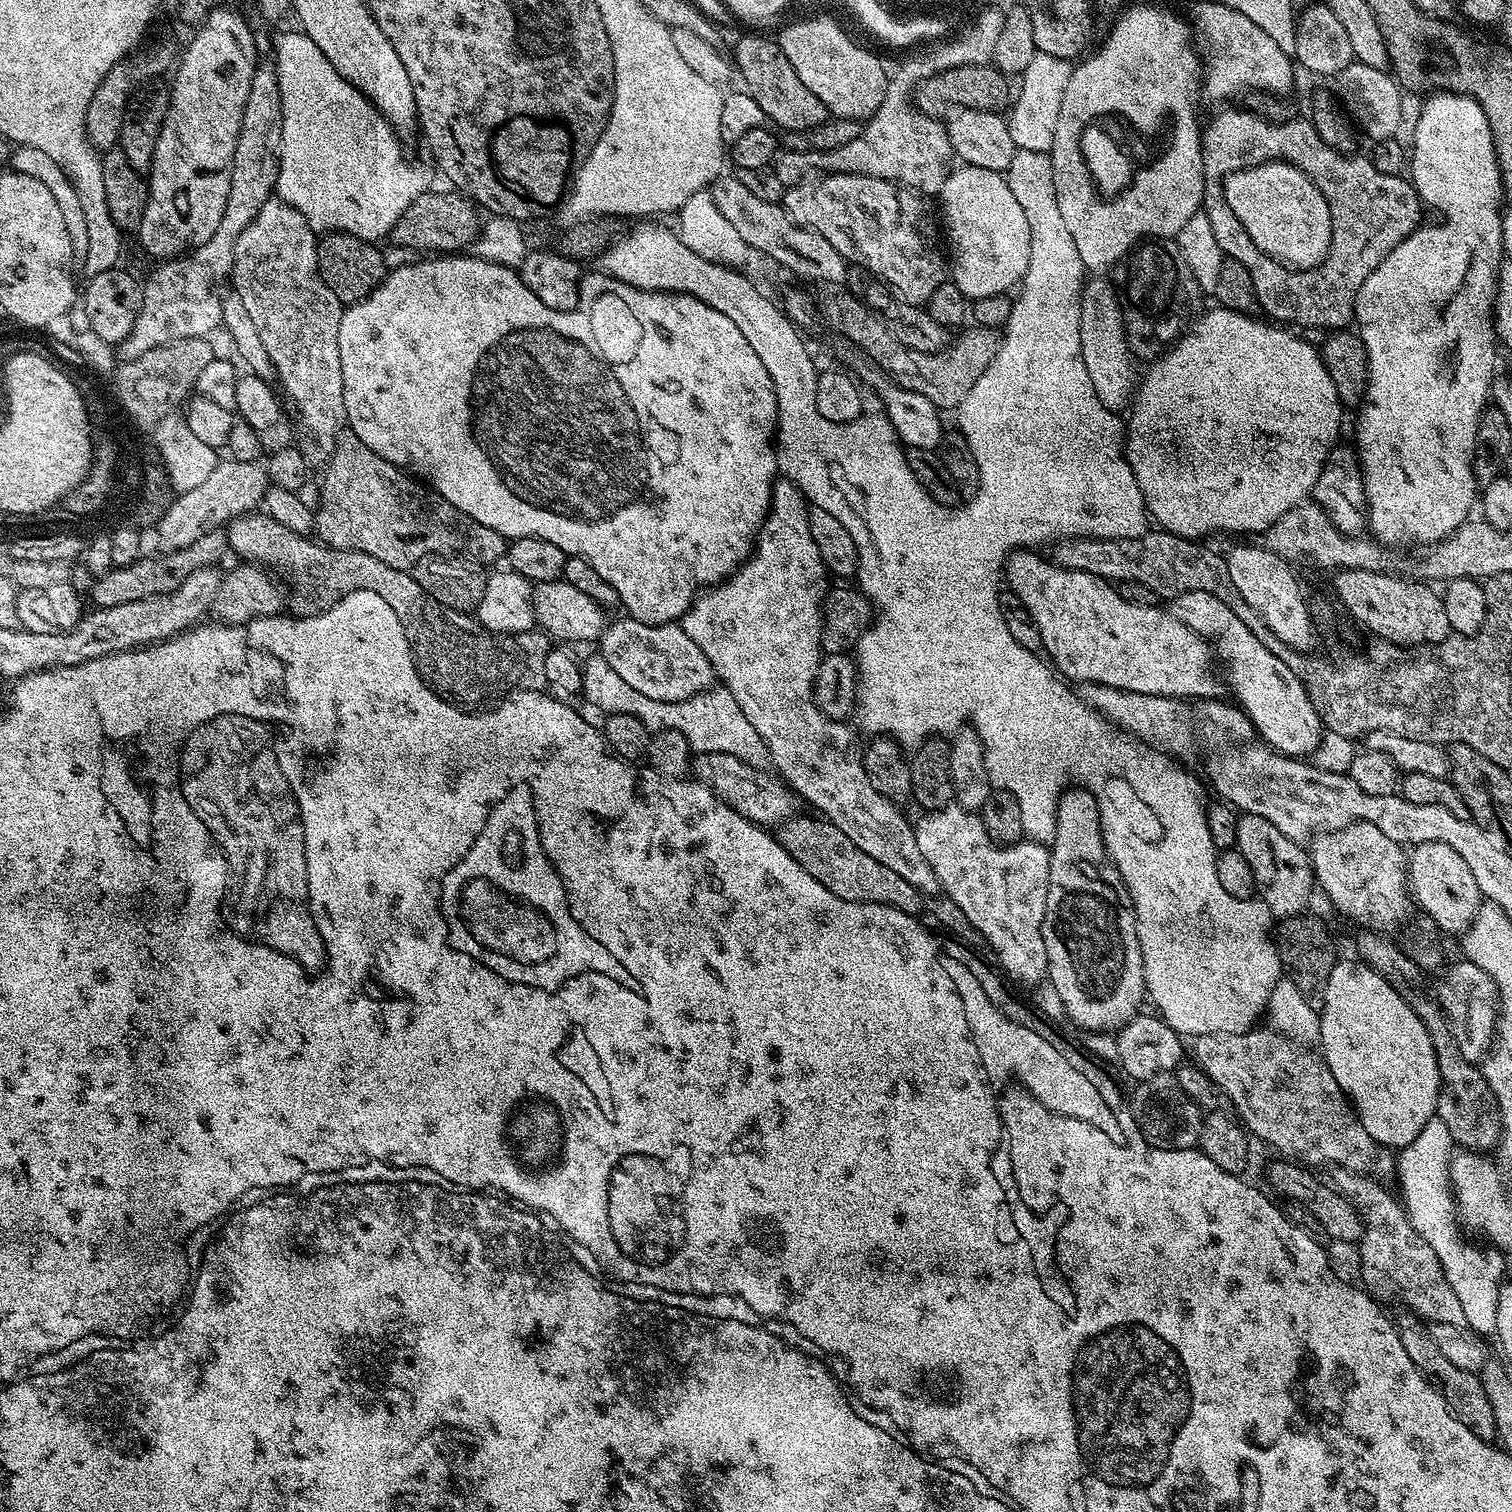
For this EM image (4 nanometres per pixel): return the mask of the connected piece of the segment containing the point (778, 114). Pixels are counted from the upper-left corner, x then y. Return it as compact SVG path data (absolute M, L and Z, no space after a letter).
M744 36L736 44L736 56L739 75L748 83L745 84L747 91L751 92L758 106L762 106L765 117L769 121L773 120L771 123L777 129L785 128L788 132L804 134L809 129L829 121L828 107L817 96L810 94L806 86L802 86L802 78L794 74L794 66L790 66L790 58L786 58L786 54L775 39L767 40L764 36Z

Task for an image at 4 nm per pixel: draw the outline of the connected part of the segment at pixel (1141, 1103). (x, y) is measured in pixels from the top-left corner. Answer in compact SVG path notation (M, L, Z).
M1163 1072L1149 1080L1139 1081L1135 1087L1132 1092L1131 1115L1150 1146L1162 1150L1192 1150L1199 1145L1201 1105L1192 1100L1190 1094L1182 1090L1182 1086L1178 1086L1173 1073Z

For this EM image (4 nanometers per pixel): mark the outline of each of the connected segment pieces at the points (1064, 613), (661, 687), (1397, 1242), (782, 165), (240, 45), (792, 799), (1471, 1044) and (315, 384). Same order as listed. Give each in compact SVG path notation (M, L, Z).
M1016 550L1006 561L1007 587L1026 606L1030 618L1042 634L1043 651L1061 677L1069 676L1075 682L1104 684L1119 688L1121 692L1137 692L1143 696L1212 696L1221 688L1236 695L1235 703L1246 713L1253 729L1264 735L1265 745L1293 758L1304 758L1320 747L1322 725L1314 706L1308 700L1302 682L1218 598L1205 592L1187 592L1175 600L1167 601L1168 608L1131 604L1118 595L1111 583L1089 572L1076 572L1072 568L1060 568L1051 559L1039 556L1036 550Z
M623 618L607 625L598 637L598 655L634 690L646 694L646 698L658 698L662 702L676 702L700 692L707 692L714 684L710 662L690 642L679 623L647 624L641 620Z
M1341 1166L1331 1170L1333 1172L1326 1176L1327 1183L1335 1192L1345 1196L1363 1219L1364 1230L1358 1249L1360 1282L1364 1290L1377 1301L1393 1300L1396 1304L1405 1304L1409 1313L1425 1322L1467 1325L1469 1320L1463 1313L1463 1305L1449 1285L1438 1256L1433 1247L1414 1230L1399 1199L1370 1178L1371 1175Z
M893 79L888 85L888 92L884 96L882 106L863 125L861 133L853 141L834 150L788 152L775 161L774 169L785 186L801 183L805 178L815 177L817 174L835 174L847 172L850 176L869 176L885 180L891 184L899 184L901 188L909 189L921 197L929 198L935 194L943 193L944 181L950 175L948 163L954 160L952 143L948 141L945 125L939 119L925 116L919 111L910 99L910 84L904 80Z
M227 7L208 13L203 25L195 29L196 37L189 42L184 61L170 83L168 113L158 134L148 180L148 205L138 229L141 246L152 256L176 258L201 247L204 242L210 242L226 210L242 114L246 110L250 82L258 67L256 40L247 22L232 11L231 7Z
M695 753L692 757L690 772L699 783L705 784L722 803L730 806L730 810L742 814L742 818L746 818L754 824L779 826L784 821L791 820L797 811L797 797L789 791L783 779L777 778L775 775L772 775L773 777L762 775L761 769L751 768L746 762L734 758L734 754Z
M1463 958L1457 960L1457 964L1447 965L1448 973L1437 982L1434 999L1444 1011L1454 1042L1458 1042L1458 1050L1462 1050L1462 1058L1479 1065L1494 1047L1498 1019L1496 984L1492 976L1474 966L1474 962Z
M273 198L258 210L254 222L238 234L238 242L234 246L234 266L230 273L231 291L246 306L246 314L250 314L262 346L266 346L266 354L270 354L272 371L275 379L284 383L286 391L292 395L296 408L300 411L300 420L308 427L312 440L316 444L303 445L302 451L309 461L327 461L332 443L340 429L345 427L344 387L342 386L342 358L338 354L338 326L342 305L334 294L322 282L316 257L317 233L285 200Z

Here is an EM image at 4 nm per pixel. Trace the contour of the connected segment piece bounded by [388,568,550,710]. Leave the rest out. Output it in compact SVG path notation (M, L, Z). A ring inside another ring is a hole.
M397 568L392 576L388 576L388 580L400 580L400 584L404 584L404 599L393 597L390 606L394 614L398 614L408 633L408 644L412 648L416 671L441 700L464 710L480 710L483 709L480 708L483 704L492 706L517 692L539 692L545 687L544 659L550 651L550 637L547 632L491 632L482 627L475 615L447 608L442 606L442 602L430 598L430 594L426 594L426 590L422 590L418 582L414 582L411 571ZM412 588L420 588L418 596L413 595Z

